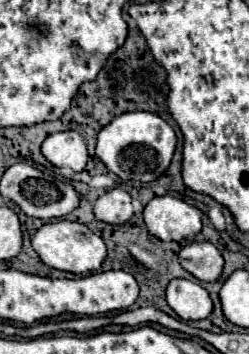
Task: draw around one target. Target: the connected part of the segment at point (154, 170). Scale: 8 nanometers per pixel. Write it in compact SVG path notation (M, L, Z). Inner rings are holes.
M126 112L116 116L98 134L96 156L122 180L152 182L158 180L172 162L176 152L176 132L172 126L152 112Z

